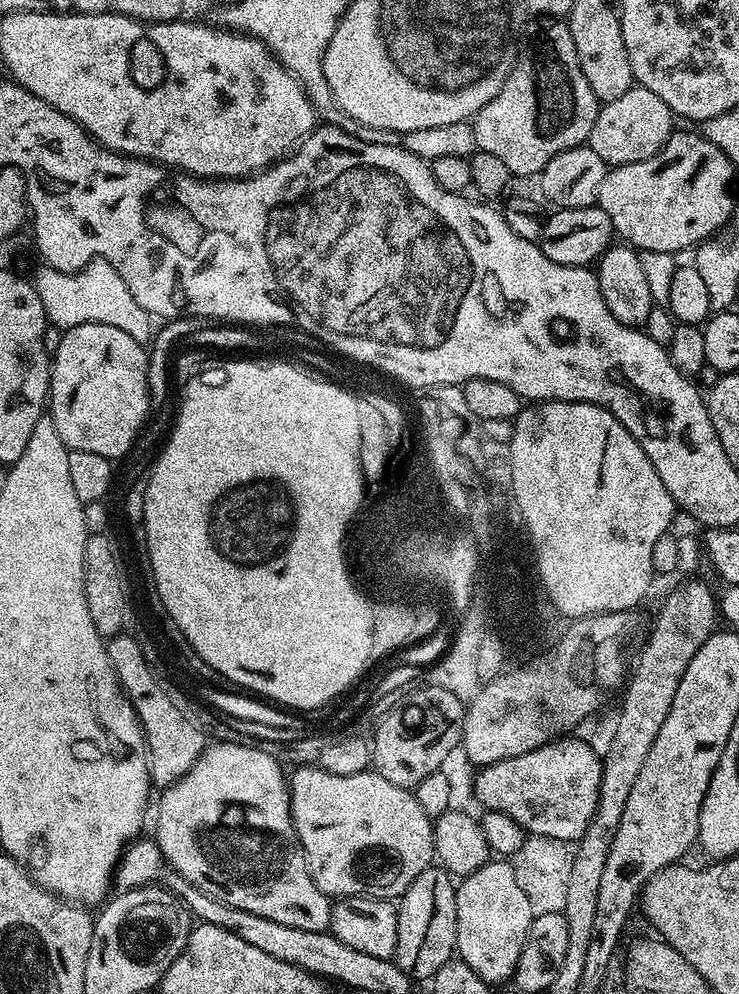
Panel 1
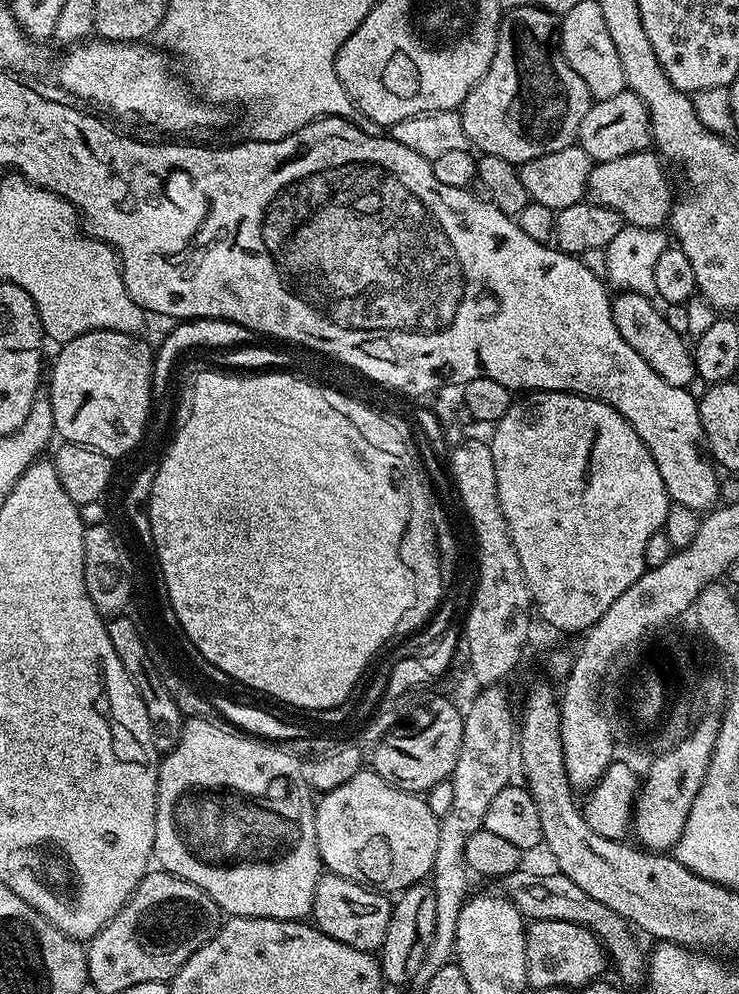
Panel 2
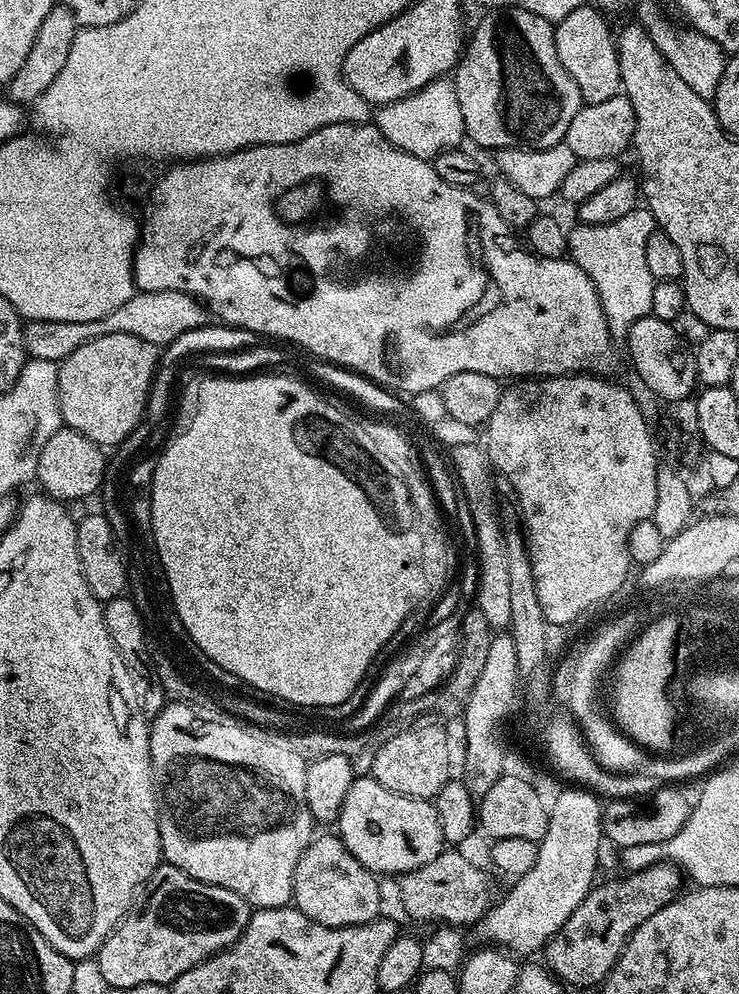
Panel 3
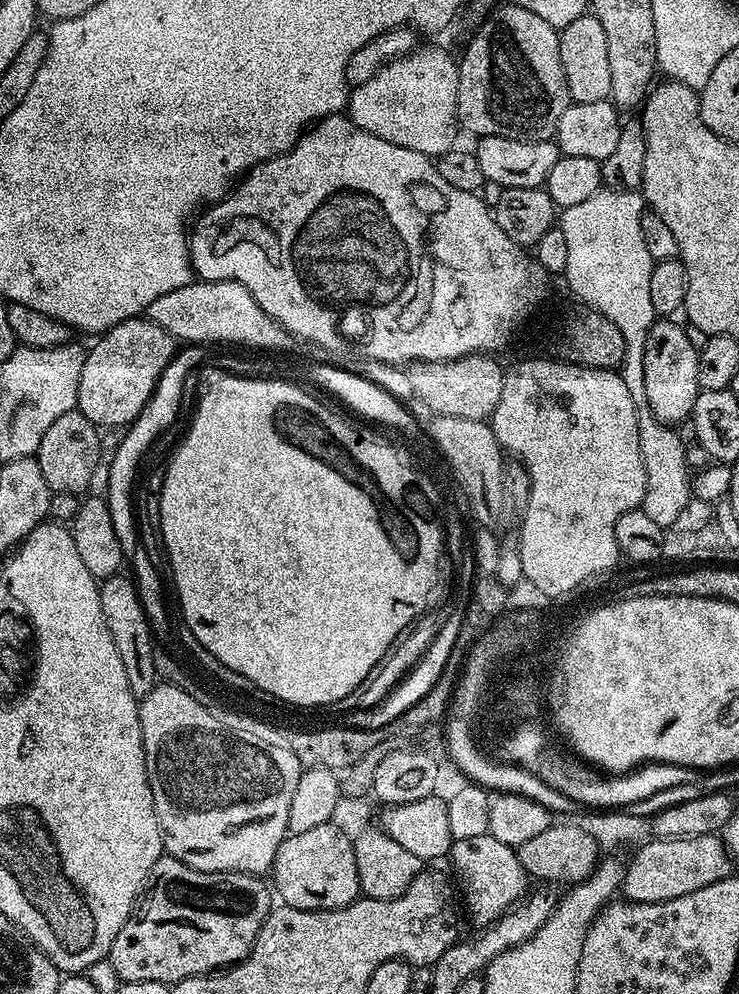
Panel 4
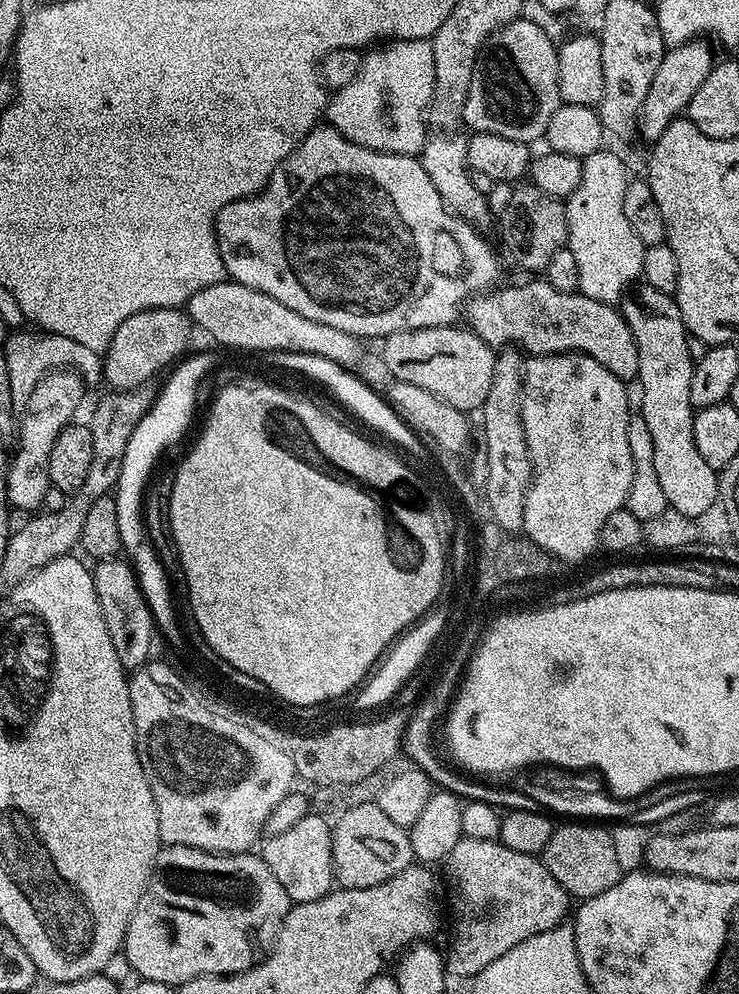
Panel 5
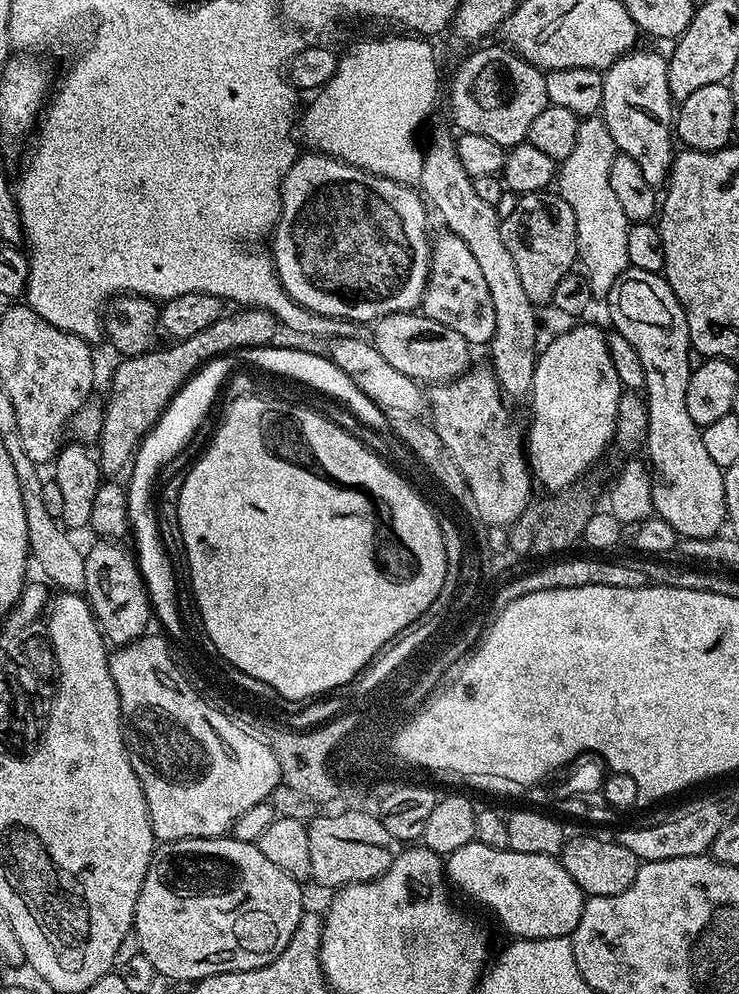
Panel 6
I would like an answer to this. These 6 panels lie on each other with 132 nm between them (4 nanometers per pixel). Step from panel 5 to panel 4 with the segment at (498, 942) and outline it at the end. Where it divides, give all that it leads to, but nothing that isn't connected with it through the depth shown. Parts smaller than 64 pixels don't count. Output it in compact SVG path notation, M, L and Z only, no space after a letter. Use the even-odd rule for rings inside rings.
M493 836L455 841L450 853L451 860L458 884L460 879L463 903L464 900L468 903L468 912L476 926L495 924L505 913L517 907L529 891L530 877L526 874L522 862L518 862L516 849L506 846L506 842L498 842L498 838Z

